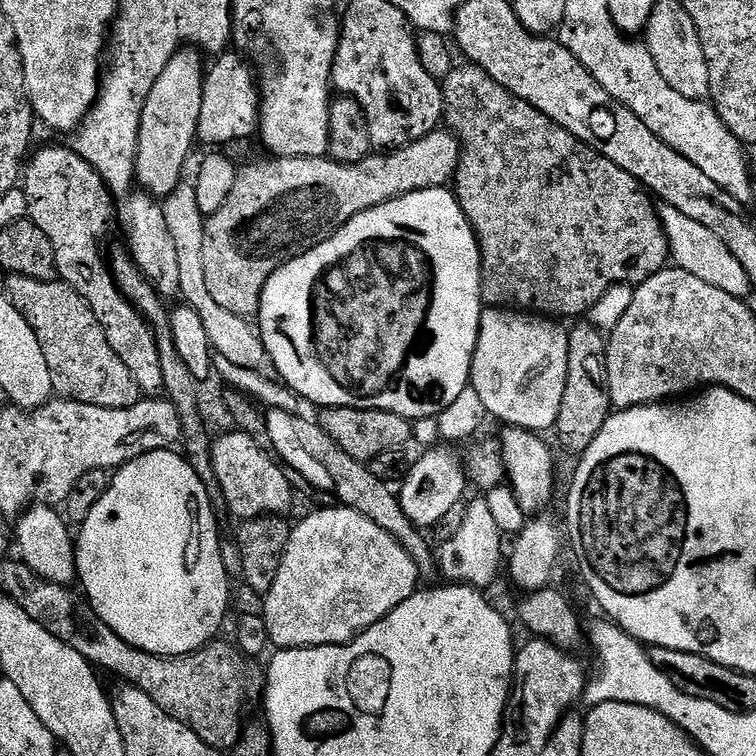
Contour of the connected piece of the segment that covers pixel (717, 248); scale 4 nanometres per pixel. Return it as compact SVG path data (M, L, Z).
M661 203L658 211L668 239L668 254L675 267L686 270L686 274L694 274L694 278L702 278L702 282L707 282L709 286L726 290L726 294L748 298L754 292L746 270L742 270L742 262L738 262L738 258L726 250L726 242L722 242L714 230L702 226L702 222L694 222L694 218L682 214L682 210L674 210L674 206L669 204Z

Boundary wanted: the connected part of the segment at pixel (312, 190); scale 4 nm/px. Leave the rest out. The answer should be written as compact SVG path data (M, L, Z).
M437 130L426 134L426 138L422 138L418 142L408 144L404 148L394 148L385 151L383 154L373 154L367 156L360 164L339 164L336 160L328 156L311 156L310 158L268 158L268 161L262 164L248 164L245 168L241 167L236 174L236 181L231 187L230 194L226 197L226 202L222 203L222 208L207 217L204 222L204 237L202 238L202 271L206 273L206 286L210 290L214 302L218 302L218 306L222 306L222 310L230 310L230 314L238 314L245 318L252 318L260 311L260 303L262 302L262 294L268 279L273 276L286 262L290 262L296 256L301 256L304 252L309 252L314 246L318 246L322 242L326 242L335 232L342 226L346 226L346 222L350 222L350 218L354 218L358 214L362 214L366 210L370 210L374 206L382 206L387 200L393 200L399 196L405 196L411 192L418 190L430 190L431 188L443 188L453 183L456 171L460 165L461 147L459 140L448 130Z

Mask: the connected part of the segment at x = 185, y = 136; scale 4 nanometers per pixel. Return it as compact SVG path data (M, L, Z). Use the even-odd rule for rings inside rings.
M185 46L166 62L166 70L158 74L158 82L154 82L154 90L146 98L146 106L142 106L142 122L138 130L138 150L136 151L136 184L149 196L163 198L179 186L185 179L184 163L192 152L192 144L197 143L198 114L202 114L202 86L206 64L203 64L201 53Z

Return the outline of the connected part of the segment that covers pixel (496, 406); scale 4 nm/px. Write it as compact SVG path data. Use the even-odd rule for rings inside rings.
M485 307L480 313L480 333L472 355L470 386L478 392L489 417L497 416L501 425L525 428L537 434L555 429L562 394L568 377L568 332L563 323L523 310Z

